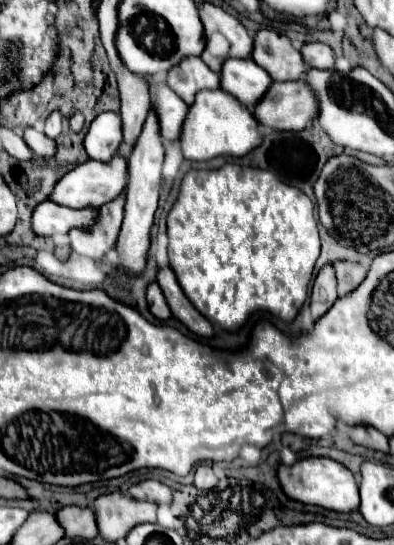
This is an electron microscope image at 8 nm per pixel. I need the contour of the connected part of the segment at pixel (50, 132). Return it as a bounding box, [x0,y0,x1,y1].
[45,113,61,139]

